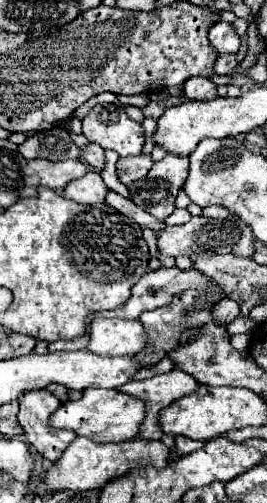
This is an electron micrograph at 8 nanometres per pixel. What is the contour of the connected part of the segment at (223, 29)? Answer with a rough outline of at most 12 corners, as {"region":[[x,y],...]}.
{"region":[[215,22],[209,42],[217,54],[237,54],[241,38],[229,22]]}

